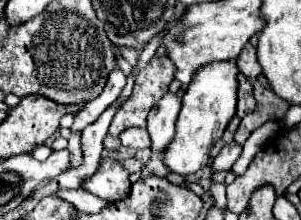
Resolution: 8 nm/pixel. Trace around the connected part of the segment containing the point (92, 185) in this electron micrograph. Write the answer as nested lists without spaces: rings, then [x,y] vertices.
[[[102,160],[98,172],[84,180],[84,188],[104,200],[122,200],[122,196],[130,192],[130,184],[128,172],[112,160]]]

